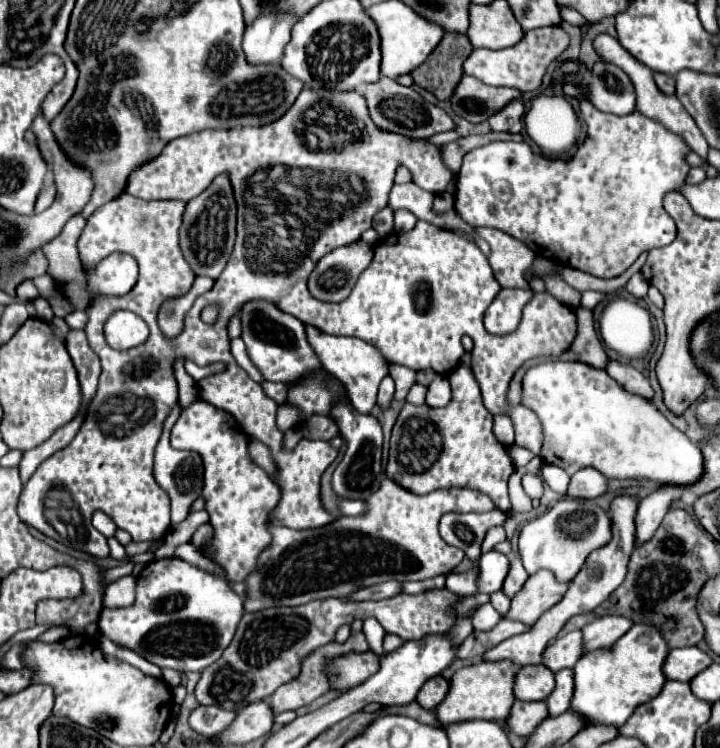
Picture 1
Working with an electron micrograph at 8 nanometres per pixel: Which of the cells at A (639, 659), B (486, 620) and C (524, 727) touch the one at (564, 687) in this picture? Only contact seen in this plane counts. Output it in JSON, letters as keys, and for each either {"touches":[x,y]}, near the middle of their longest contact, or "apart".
{"A":{"touches":[573,688]},"B":"apart","C":{"touches":[547,708]}}

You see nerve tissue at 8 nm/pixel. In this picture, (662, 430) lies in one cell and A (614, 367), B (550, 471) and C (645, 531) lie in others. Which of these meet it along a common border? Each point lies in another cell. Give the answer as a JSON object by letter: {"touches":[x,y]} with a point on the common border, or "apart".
{"A":{"touches":[625,389]},"B":{"touches":[558,467]},"C":{"touches":[672,487]}}

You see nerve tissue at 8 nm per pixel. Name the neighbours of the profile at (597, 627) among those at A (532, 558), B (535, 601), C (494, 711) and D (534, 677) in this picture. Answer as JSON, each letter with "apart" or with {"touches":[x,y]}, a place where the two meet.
{"A":"apart","B":"apart","C":"apart","D":"apart"}

